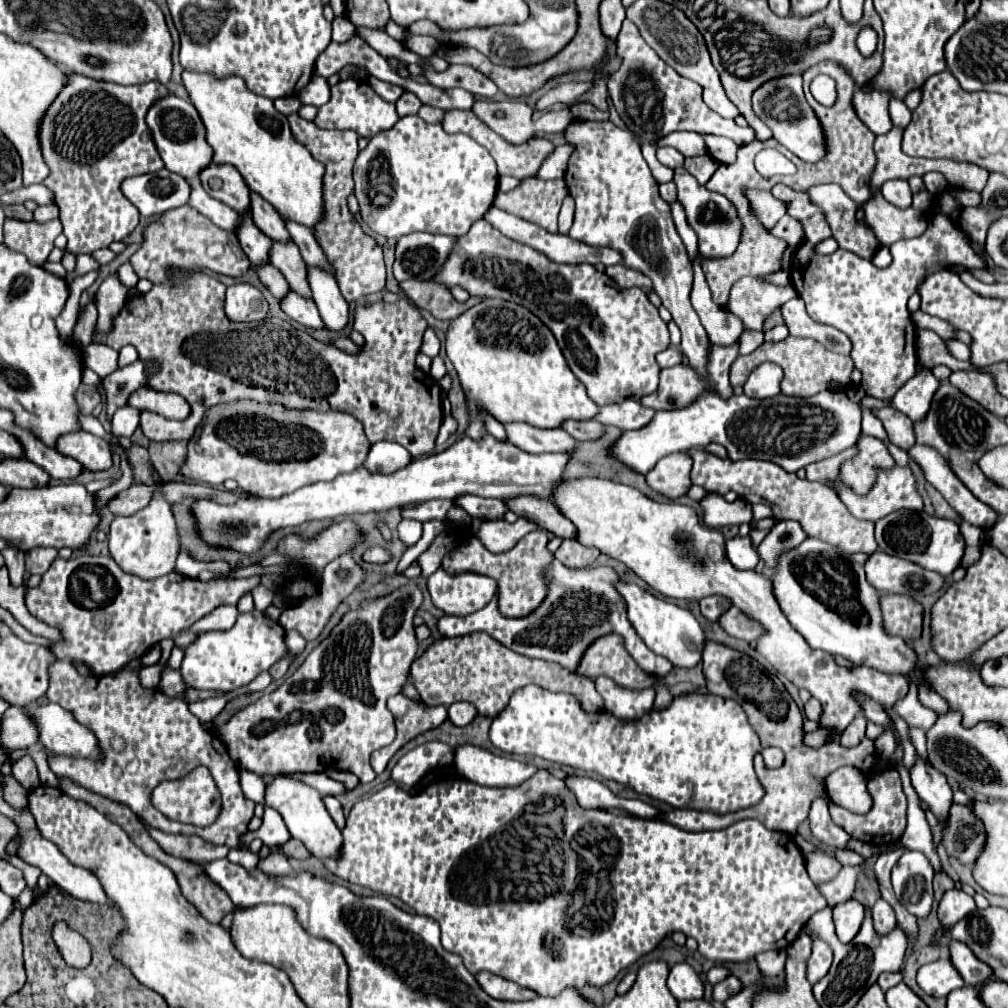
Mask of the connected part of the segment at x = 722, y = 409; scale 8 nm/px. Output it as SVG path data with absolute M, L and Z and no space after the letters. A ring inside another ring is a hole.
M713 389L707 391L695 405L681 411L657 411L655 417L641 429L623 431L621 437L607 449L607 455L635 473L645 475L655 467L655 463L671 453L687 451L695 447L705 447L709 443L721 443L727 447L729 457L737 459L767 459L777 463L789 473L795 473L801 467L807 467L811 461L819 461L819 457L829 457L831 453L839 453L851 447L861 435L861 407L851 401L843 391L821 391L813 397L787 397L777 395L771 399L751 399L747 395L733 395L731 399L721 399Z

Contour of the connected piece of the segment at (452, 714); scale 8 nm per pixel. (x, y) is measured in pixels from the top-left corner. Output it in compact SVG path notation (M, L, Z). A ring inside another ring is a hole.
M459 701L459 703L453 703L449 707L449 719L457 725L457 727L465 727L469 725L477 715L477 709L471 705L471 703L465 703L465 701Z

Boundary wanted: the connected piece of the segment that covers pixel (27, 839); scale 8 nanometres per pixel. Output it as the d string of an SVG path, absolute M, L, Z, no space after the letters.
M37 829L29 831L29 833L21 833L19 831L17 837L21 839L19 857L25 859L29 865L39 867L57 887L61 887L63 891L67 891L75 899L81 899L81 901L87 901L87 903L97 903L97 905L111 905L111 899L107 897L107 893L105 893L103 885L99 883L99 879L93 877L91 871L87 871L83 867L77 867L67 857L63 857L63 853L59 853L59 849L51 841L45 841Z

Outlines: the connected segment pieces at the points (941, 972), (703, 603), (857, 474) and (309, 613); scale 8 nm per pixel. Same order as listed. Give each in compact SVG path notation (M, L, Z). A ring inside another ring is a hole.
M949 957L923 965L917 973L917 983L927 995L933 997L947 997L953 989L965 985L963 977L959 977L959 971L951 965Z
M711 595L711 597L703 597L699 601L699 607L701 607L703 617L707 617L709 621L717 621L719 613L723 613L723 609L731 607L731 601L727 601L725 597L719 597L719 595Z
M863 435L859 441L859 453L855 455L855 459L843 463L841 477L847 485L851 485L851 489L863 495L875 483L877 467L893 467L893 465L895 461L889 455L887 445L877 437Z
M341 555L341 557L333 559L333 561L323 569L323 577L321 577L323 581L321 581L321 587L319 587L319 597L315 597L315 601L305 601L305 603L301 603L301 605L294 605L285 609L285 611L281 613L279 624L285 631L297 631L297 633L301 633L301 637L303 637L305 641L317 639L317 637L321 635L323 627L327 625L327 621L331 619L331 615L335 613L335 609L341 605L341 601L343 601L345 597L349 597L349 595L357 589L357 585L363 583L365 577L367 577L365 567L359 565L359 563L355 563L355 559L353 559L351 555ZM337 569L349 569L349 571L351 571L351 577L345 579L345 581L337 579L337 575L335 575Z

